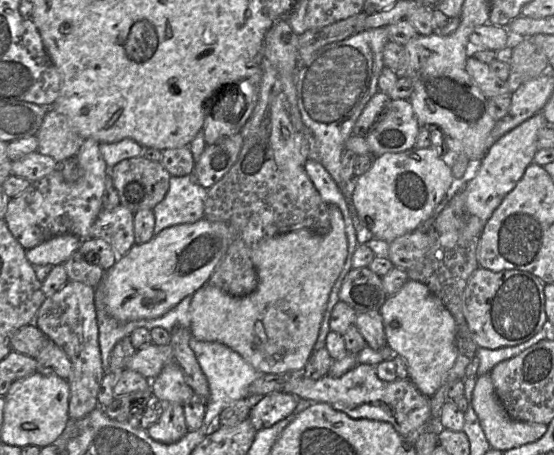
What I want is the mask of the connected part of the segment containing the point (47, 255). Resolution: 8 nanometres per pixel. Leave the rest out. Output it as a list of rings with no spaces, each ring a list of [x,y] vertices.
[[[72,234],[54,236],[25,251],[31,265],[63,264],[70,255],[79,250],[81,240]]]

